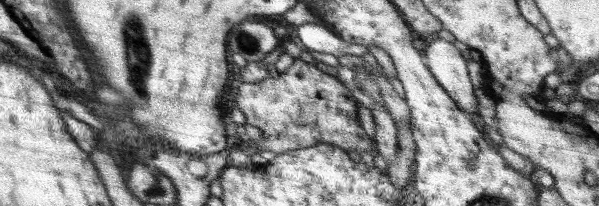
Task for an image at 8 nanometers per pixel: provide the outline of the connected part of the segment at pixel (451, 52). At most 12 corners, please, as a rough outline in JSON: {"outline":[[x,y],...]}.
{"outline":[[428,40],[427,67],[448,97],[482,128],[465,54]]}

